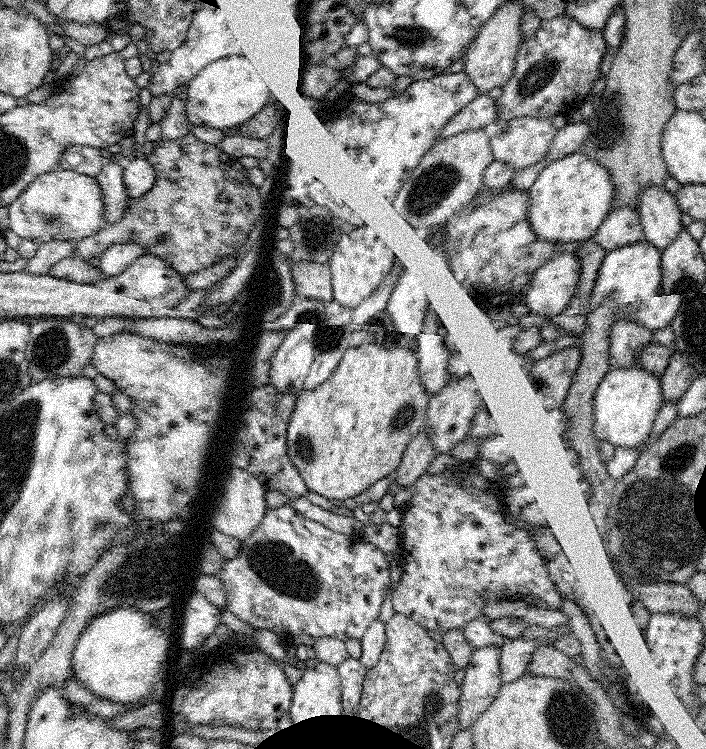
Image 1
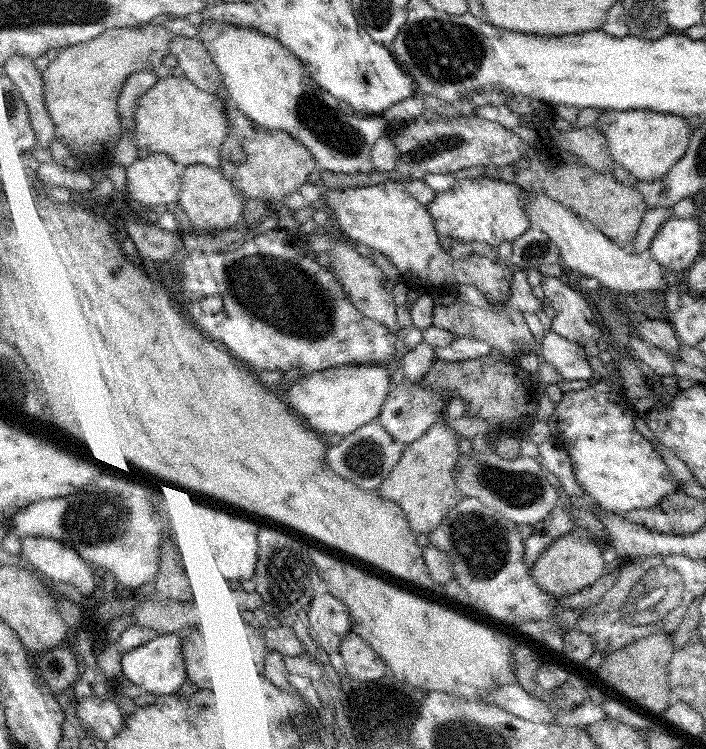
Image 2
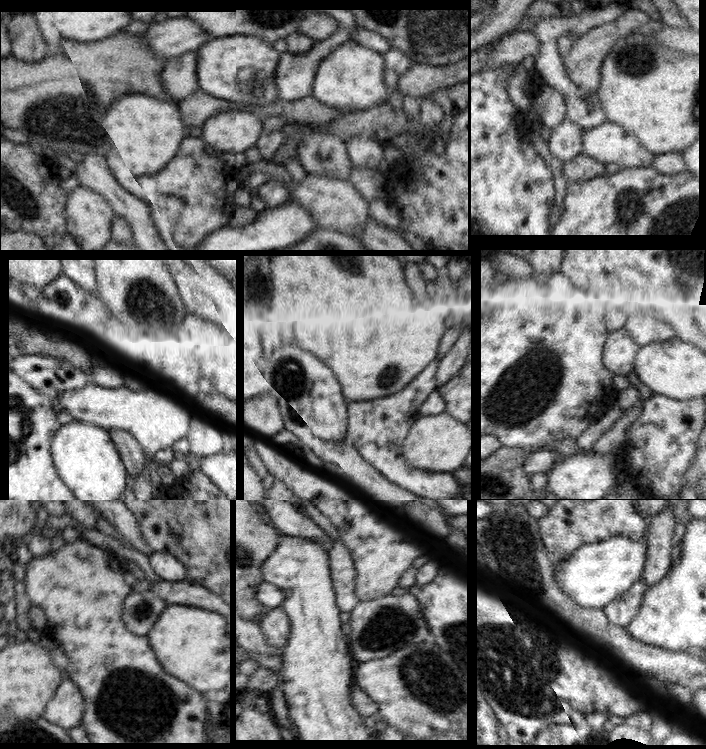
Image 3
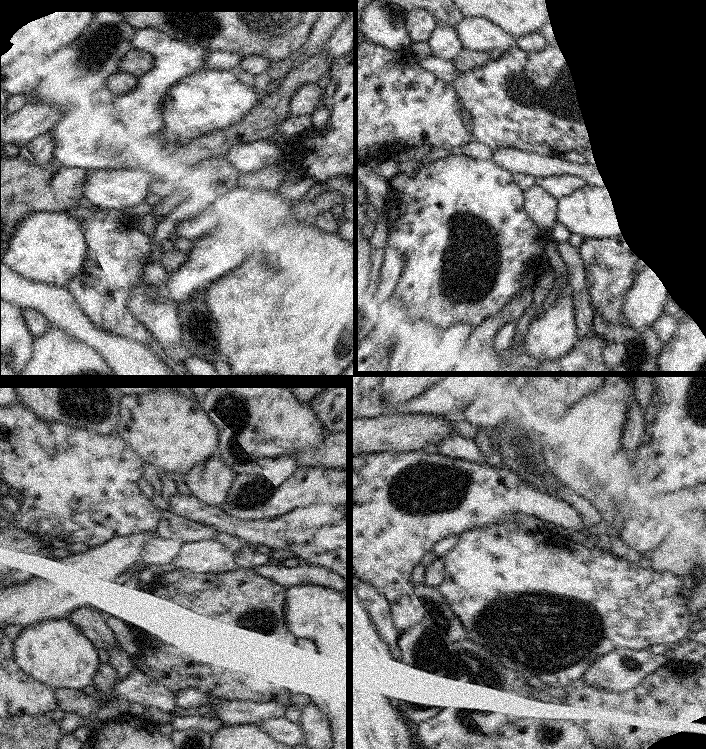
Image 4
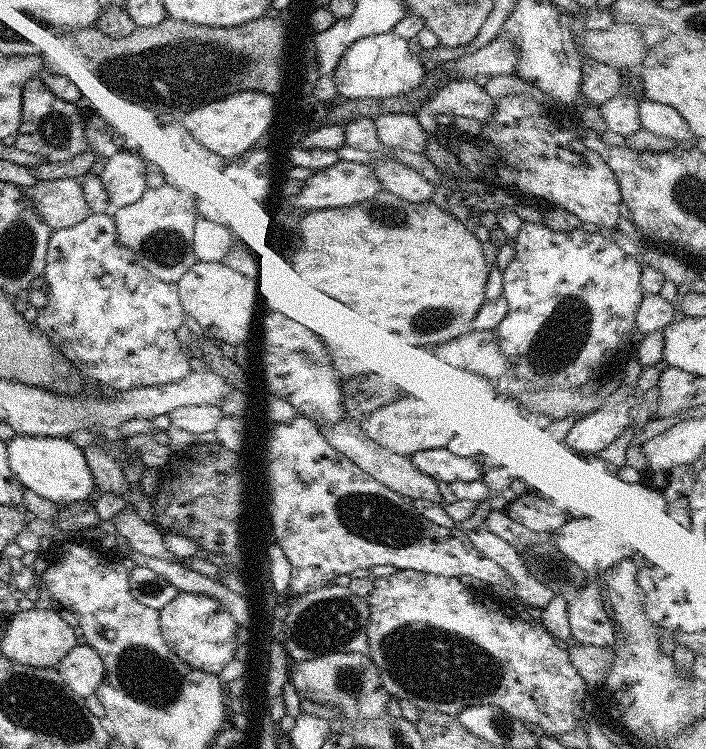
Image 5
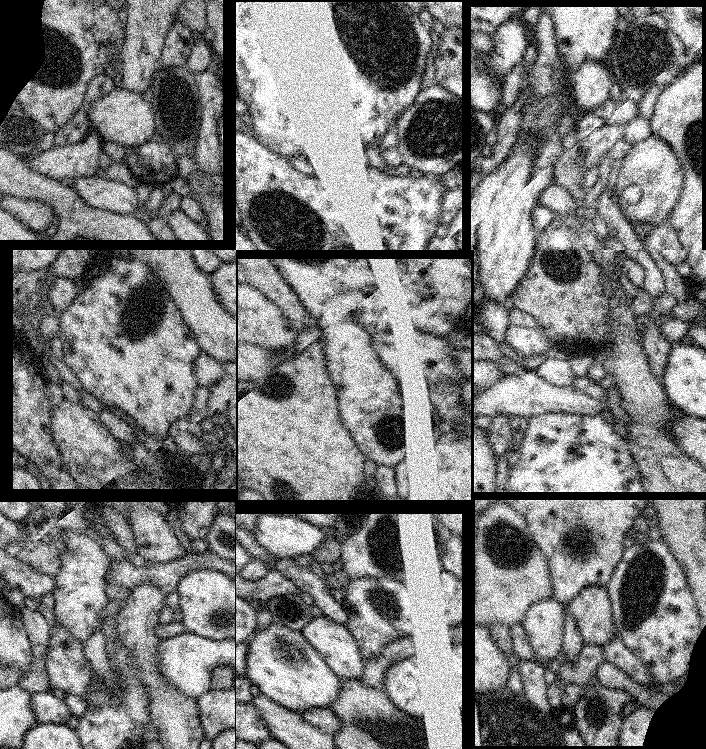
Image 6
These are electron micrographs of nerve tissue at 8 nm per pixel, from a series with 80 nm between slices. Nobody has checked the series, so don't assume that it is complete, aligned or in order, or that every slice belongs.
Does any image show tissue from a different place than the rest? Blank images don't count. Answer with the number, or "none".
2

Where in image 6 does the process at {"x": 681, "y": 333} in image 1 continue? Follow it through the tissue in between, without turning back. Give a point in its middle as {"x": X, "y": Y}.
{"x": 220, "y": 709}

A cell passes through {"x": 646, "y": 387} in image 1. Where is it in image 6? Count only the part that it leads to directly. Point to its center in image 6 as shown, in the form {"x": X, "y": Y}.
{"x": 216, "y": 606}

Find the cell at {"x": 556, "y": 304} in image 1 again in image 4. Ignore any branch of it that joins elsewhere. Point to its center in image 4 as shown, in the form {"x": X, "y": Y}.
{"x": 110, "y": 190}

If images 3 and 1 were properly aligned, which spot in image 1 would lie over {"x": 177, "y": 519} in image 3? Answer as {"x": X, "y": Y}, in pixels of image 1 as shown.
{"x": 194, "y": 187}

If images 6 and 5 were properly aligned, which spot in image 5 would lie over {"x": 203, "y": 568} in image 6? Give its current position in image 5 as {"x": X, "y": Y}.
{"x": 415, "y": 99}

